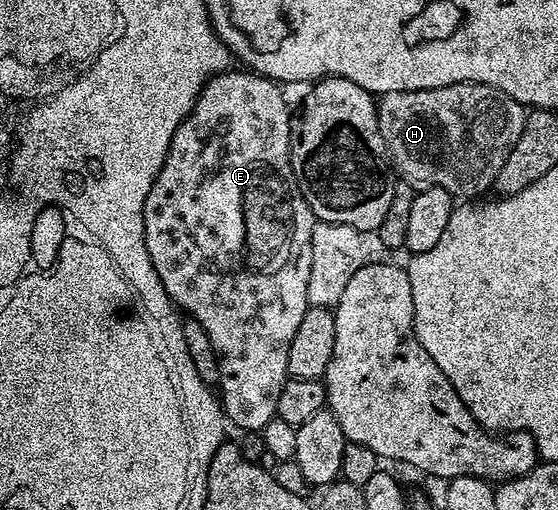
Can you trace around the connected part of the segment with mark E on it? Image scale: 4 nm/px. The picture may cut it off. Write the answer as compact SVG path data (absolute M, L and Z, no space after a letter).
M229 69L221 75L208 80L202 89L194 109L178 125L174 137L170 141L170 149L166 153L166 161L154 177L154 185L150 185L150 193L146 193L144 206L144 236L146 237L146 253L150 253L150 261L171 297L173 304L187 318L196 319L210 337L221 377L218 384L222 396L222 406L229 424L241 427L244 431L260 433L271 419L276 418L278 409L278 393L282 393L282 385L290 377L288 358L290 357L290 341L294 341L294 333L298 333L298 325L302 325L302 317L306 317L309 309L308 282L310 281L310 241L314 216L308 203L296 184L292 168L292 121L288 115L288 103L284 100L281 84L275 79L267 79L251 69Z

